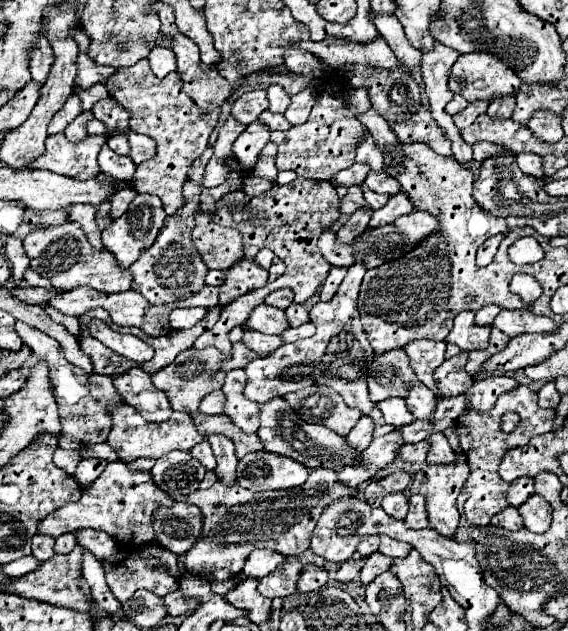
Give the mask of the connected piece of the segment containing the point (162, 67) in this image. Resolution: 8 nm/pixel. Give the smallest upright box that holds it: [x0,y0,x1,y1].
[148,48,176,78]

